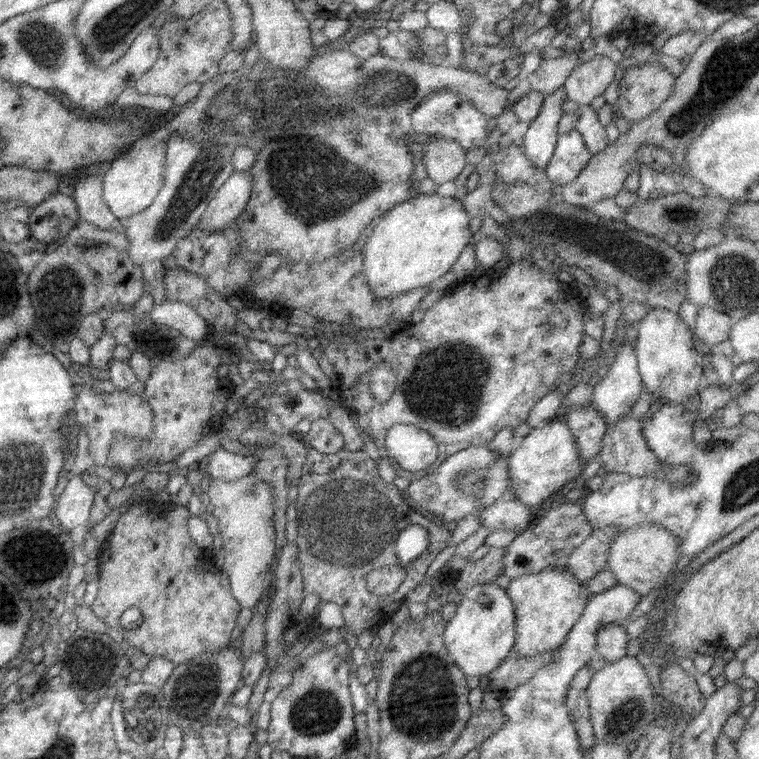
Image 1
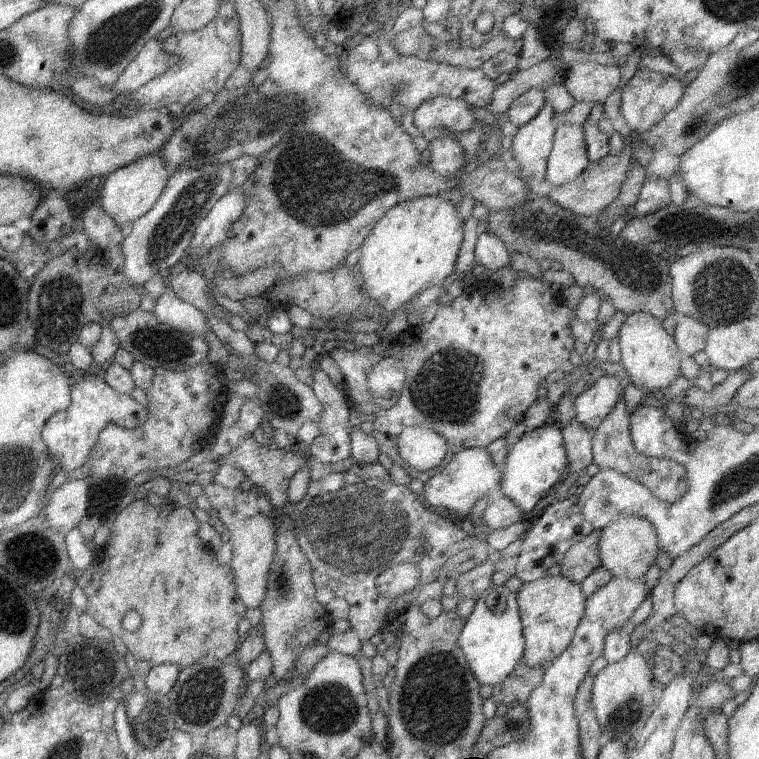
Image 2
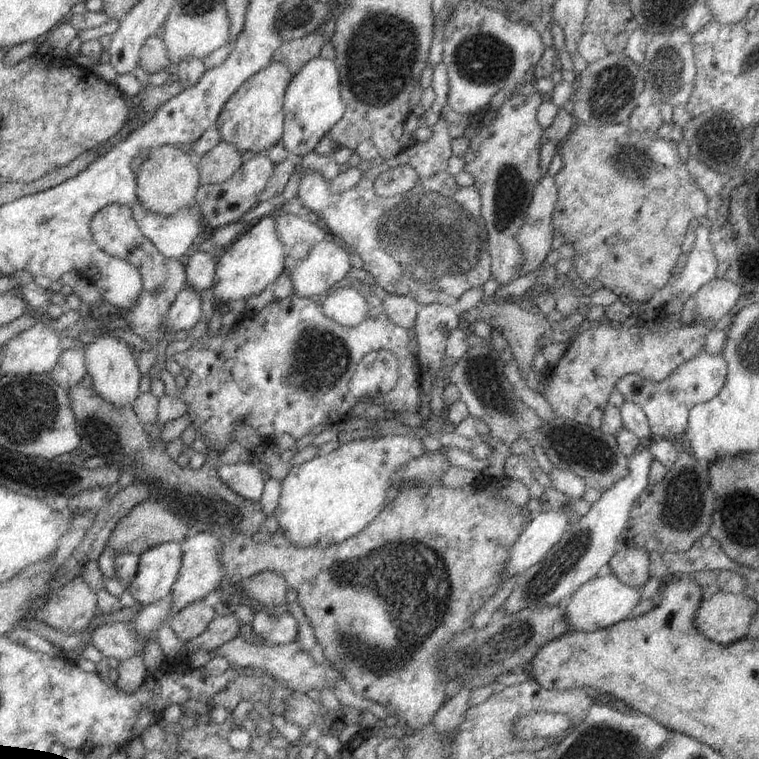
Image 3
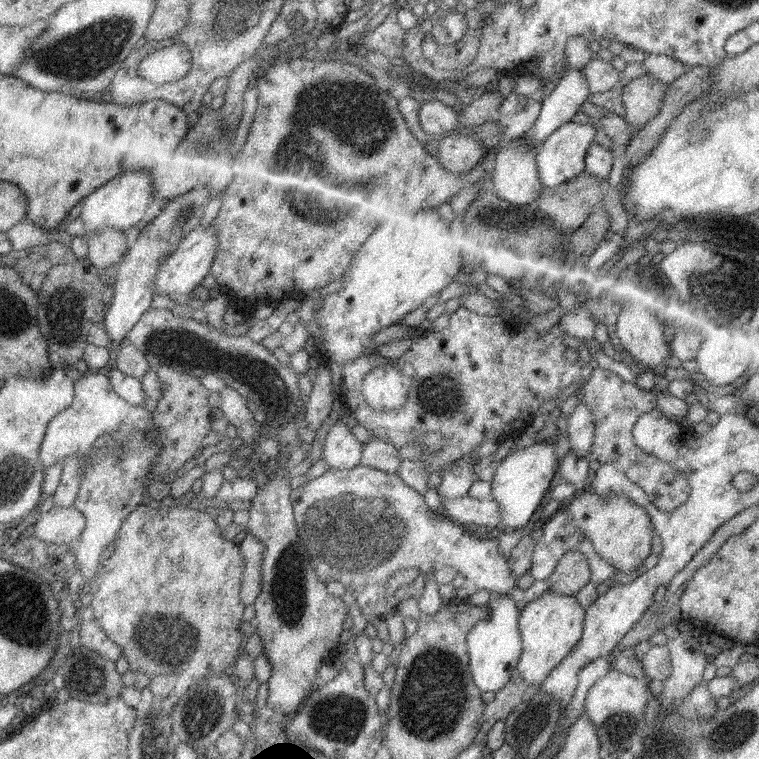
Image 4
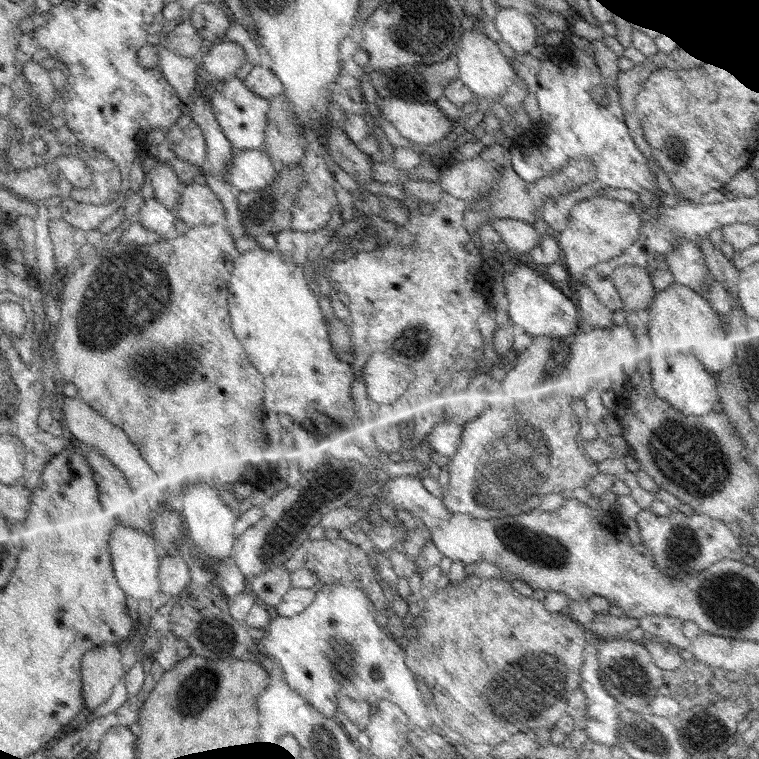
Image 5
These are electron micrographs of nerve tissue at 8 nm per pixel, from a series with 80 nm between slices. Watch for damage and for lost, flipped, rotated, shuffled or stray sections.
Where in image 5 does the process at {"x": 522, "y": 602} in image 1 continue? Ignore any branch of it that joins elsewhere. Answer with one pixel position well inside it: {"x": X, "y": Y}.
{"x": 682, "y": 325}

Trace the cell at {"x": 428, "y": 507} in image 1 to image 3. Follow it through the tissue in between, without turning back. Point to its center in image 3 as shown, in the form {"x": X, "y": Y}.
{"x": 328, "y": 263}

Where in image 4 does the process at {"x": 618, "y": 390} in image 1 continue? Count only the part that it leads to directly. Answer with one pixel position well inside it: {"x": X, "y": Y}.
{"x": 580, "y": 425}

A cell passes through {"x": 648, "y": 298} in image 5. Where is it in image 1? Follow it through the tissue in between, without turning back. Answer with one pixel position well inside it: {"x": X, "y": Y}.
{"x": 588, "y": 558}

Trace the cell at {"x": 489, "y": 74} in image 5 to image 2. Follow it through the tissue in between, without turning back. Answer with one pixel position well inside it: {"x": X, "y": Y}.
{"x": 732, "y": 346}

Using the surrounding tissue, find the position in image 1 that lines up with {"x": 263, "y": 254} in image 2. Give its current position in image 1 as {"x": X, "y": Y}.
{"x": 259, "y": 253}

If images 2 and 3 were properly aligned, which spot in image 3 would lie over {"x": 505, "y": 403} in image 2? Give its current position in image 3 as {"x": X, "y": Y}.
{"x": 260, "y": 335}

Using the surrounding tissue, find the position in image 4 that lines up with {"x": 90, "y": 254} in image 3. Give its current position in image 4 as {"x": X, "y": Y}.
{"x": 690, "y": 456}

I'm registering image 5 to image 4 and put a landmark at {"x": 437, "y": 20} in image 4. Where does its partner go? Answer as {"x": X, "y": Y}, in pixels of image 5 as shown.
{"x": 66, "y": 178}

